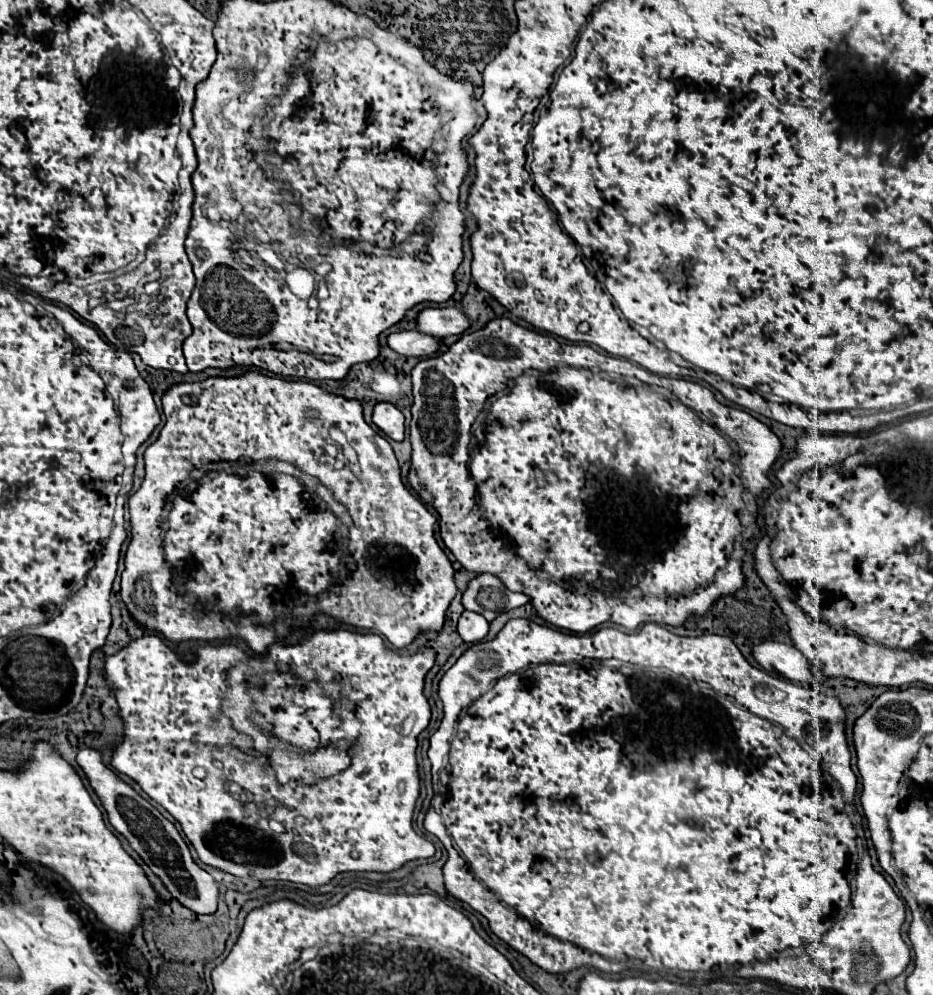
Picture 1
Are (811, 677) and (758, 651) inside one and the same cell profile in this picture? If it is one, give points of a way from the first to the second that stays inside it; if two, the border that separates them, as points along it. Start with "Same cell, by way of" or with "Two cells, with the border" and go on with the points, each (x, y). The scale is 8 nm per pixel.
Same cell, by way of (788, 658)

